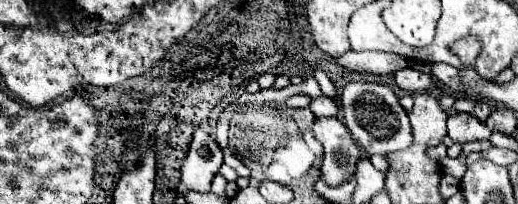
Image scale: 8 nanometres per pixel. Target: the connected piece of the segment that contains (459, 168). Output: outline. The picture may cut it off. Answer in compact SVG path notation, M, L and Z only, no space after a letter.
M442 158L440 164L442 164L442 170L444 170L446 174L454 176L456 180L462 180L464 174L466 174L466 168L468 168L468 164L464 164L464 162L456 160L456 158Z

